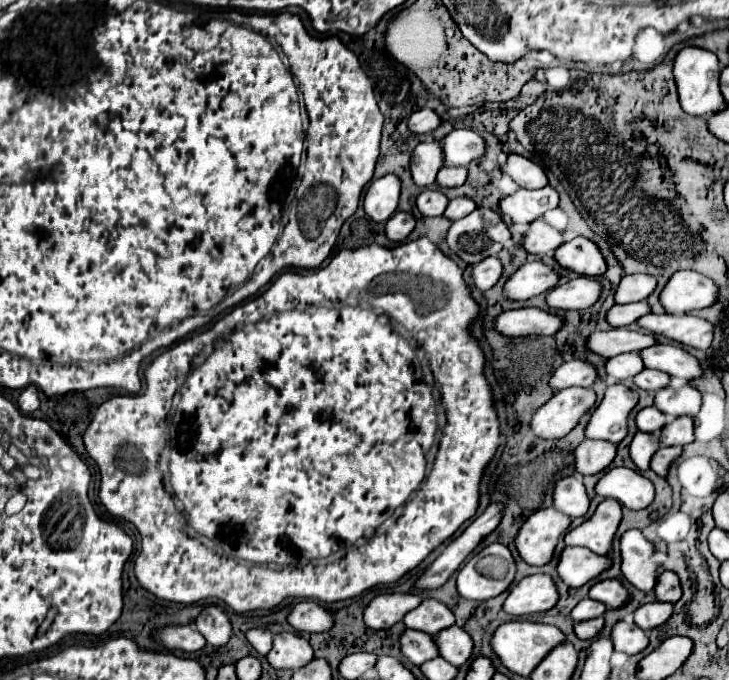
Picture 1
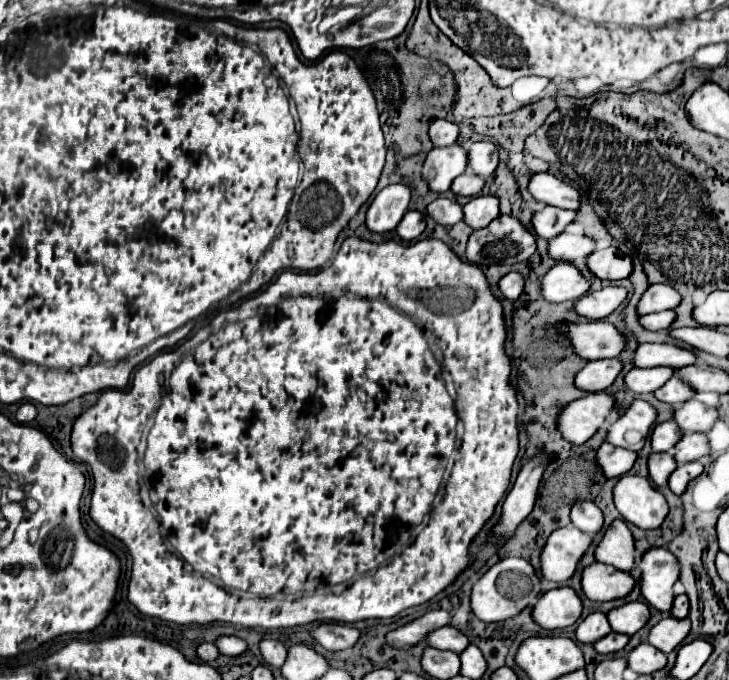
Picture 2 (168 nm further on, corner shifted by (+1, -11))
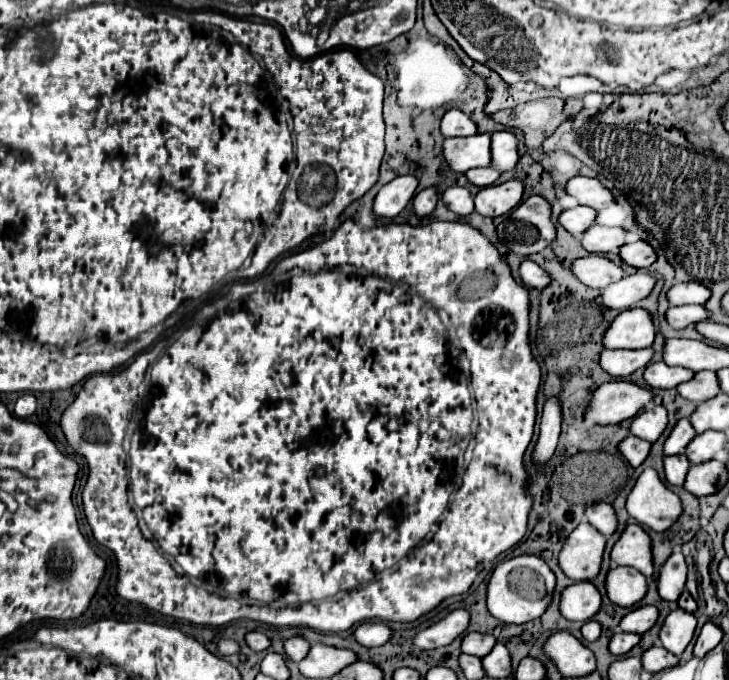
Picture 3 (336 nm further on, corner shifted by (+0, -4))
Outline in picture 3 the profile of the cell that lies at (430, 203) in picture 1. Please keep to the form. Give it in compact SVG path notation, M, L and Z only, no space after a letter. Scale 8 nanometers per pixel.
M449 187L441 193L441 201L453 211L455 215L469 215L473 213L473 195L465 187Z

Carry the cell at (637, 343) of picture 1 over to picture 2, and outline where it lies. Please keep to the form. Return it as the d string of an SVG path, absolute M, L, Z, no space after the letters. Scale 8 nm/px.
M640 344L634 356L634 364L638 368L650 366L670 366L670 368L684 368L698 364L698 358L692 350L680 348L676 344Z

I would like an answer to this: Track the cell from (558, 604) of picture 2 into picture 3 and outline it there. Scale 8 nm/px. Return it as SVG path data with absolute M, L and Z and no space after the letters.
M573 583L561 591L559 613L567 621L589 621L601 607L599 591L589 583Z

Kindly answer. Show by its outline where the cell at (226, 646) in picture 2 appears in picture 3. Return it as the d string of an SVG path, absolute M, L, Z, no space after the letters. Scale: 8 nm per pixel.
M259 631L247 633L247 635L245 635L245 643L247 643L253 651L263 651L263 649L269 647L269 639L267 639L263 633L259 633Z

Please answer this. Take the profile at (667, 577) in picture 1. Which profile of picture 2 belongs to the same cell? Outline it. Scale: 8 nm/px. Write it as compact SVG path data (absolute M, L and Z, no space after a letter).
M680 594L674 598L674 606L672 606L672 616L674 618L686 618L688 616L688 596Z

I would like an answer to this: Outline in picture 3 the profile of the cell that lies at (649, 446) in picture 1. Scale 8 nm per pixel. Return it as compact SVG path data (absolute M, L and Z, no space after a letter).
M665 455L663 457L663 469L665 469L665 479L671 483L671 485L683 485L683 477L689 469L689 459L685 455Z

